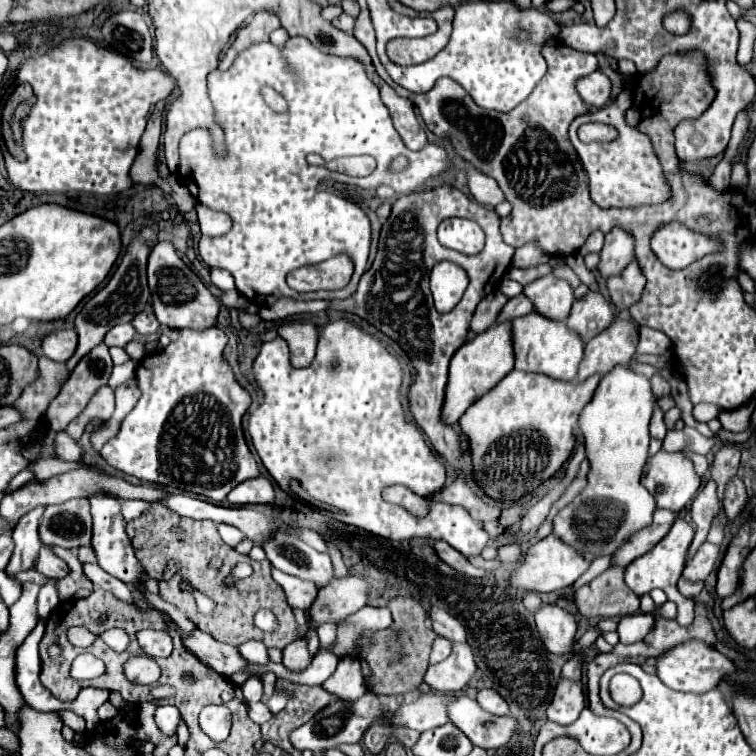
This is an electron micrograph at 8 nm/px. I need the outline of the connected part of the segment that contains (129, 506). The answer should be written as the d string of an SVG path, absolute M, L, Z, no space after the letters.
M123 501L121 503L121 513L125 517L125 521L131 521L135 517L139 517L141 513L145 513L153 503L147 503L147 501Z

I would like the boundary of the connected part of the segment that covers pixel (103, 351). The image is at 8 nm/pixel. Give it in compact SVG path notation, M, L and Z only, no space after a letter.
M97 345L95 349L91 349L79 363L77 367L73 369L71 377L67 379L67 383L63 385L61 393L51 401L49 409L47 409L47 421L49 421L49 427L53 431L63 431L71 419L75 419L83 407L89 403L91 399L91 393L95 393L95 389L107 385L109 381L109 375L111 375L111 369L113 369L113 363L111 363L111 355L109 355L109 347L107 345Z

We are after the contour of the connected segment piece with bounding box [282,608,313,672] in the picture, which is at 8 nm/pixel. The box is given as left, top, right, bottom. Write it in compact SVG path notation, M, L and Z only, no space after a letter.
M293 608L292 610L300 629L298 639L290 643L282 651L282 664L291 671L301 672L308 667L313 658L308 651L305 637L309 626L307 625L304 610L299 608Z

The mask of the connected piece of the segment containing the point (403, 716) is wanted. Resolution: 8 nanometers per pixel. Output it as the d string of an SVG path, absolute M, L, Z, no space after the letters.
M427 693L421 695L413 703L401 705L389 723L393 727L409 727L419 733L441 727L449 721L447 717L447 701L453 701L455 695L441 695L441 693Z

